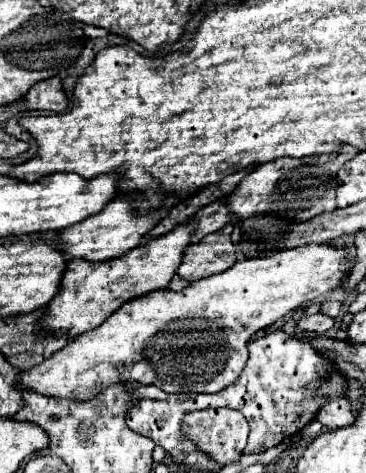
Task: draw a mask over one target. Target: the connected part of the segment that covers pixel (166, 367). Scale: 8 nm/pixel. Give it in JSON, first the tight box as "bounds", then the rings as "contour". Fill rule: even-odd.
{"bounds":[16,243,350,401],"contour":[[[318,243],[276,251],[260,259],[238,261],[228,271],[190,283],[178,293],[158,289],[124,303],[108,317],[108,321],[104,321],[102,327],[68,341],[64,349],[54,353],[42,365],[20,373],[16,385],[20,391],[32,389],[34,393],[46,397],[74,401],[90,401],[106,387],[128,381],[140,385],[158,385],[166,393],[218,393],[220,389],[232,385],[242,373],[248,361],[246,345],[256,331],[276,323],[292,309],[302,307],[302,303],[326,295],[342,283],[346,271],[350,271],[350,249]]]}

